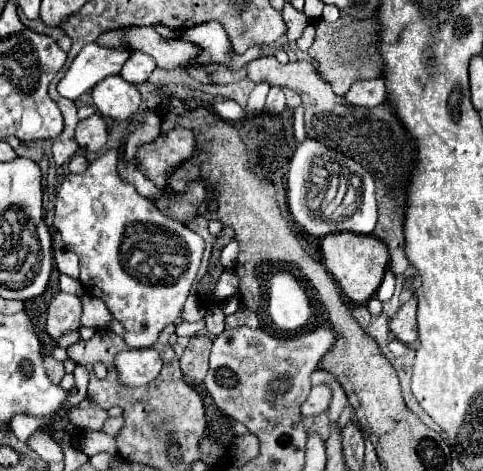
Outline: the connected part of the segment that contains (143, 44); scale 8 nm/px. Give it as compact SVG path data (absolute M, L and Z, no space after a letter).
M129 27L127 41L131 49L151 55L161 69L189 71L185 63L197 55L197 47L193 49L193 43L185 43L183 39L165 39L153 27Z

